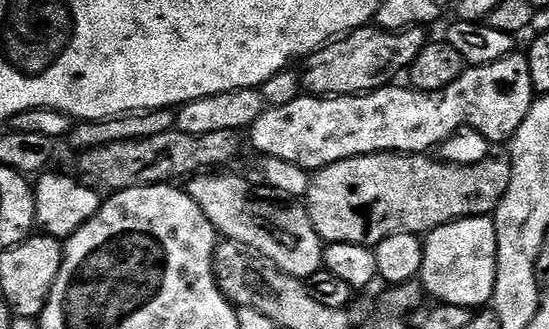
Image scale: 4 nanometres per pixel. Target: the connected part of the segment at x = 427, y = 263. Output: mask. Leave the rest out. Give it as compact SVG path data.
M491 216L467 217L433 229L422 245L418 281L425 294L441 305L454 304L471 311L487 306L496 282L495 220Z

